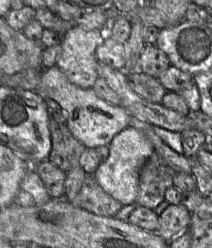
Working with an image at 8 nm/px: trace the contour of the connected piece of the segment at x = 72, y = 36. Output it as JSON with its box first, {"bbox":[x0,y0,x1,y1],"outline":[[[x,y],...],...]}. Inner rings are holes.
{"bbox":[56,24,106,89],"outline":[[[72,24],[64,34],[61,42],[62,53],[56,62],[56,66],[62,70],[71,83],[83,89],[93,88],[99,77],[96,49],[102,44],[105,37],[106,33],[102,30],[84,29],[77,24]]]}

